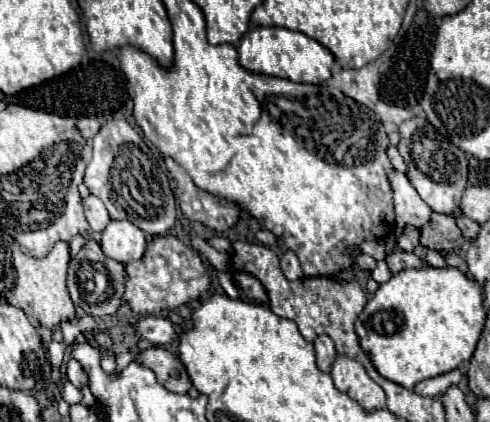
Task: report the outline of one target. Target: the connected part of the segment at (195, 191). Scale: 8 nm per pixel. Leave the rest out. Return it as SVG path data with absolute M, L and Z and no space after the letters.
M166 156L164 162L172 178L176 180L176 196L188 220L198 220L216 232L224 232L236 224L238 206L234 202L228 202L224 198L218 198L200 190L186 174L186 170L178 166L170 156Z

